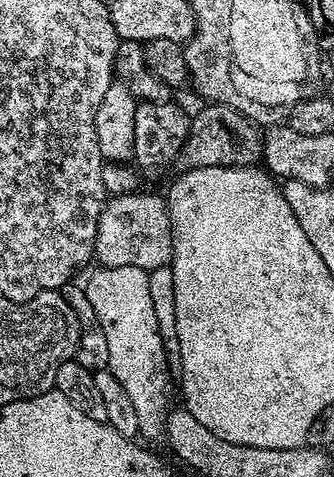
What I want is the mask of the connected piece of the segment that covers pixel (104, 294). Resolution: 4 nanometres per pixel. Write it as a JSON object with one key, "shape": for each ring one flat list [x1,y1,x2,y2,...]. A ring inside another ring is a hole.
{"shape":[[120,265,119,267,99,266,98,271,94,271,90,275,90,280,84,283,84,290,88,301,92,301,92,309,98,318,100,329,104,329,104,337,108,337,108,369,116,377,116,381,120,381,120,385,124,385,124,393,128,393,128,397,132,400,132,405,136,409,136,417,140,421,139,436,144,440,158,439,161,440,166,434,166,416,171,412,170,394,173,393,174,387,170,384,170,375,172,368,166,360,166,350,164,349,164,341,160,337,160,329,156,321,156,305,152,305,152,293,148,293,148,272,144,269,136,269,136,265]]}

